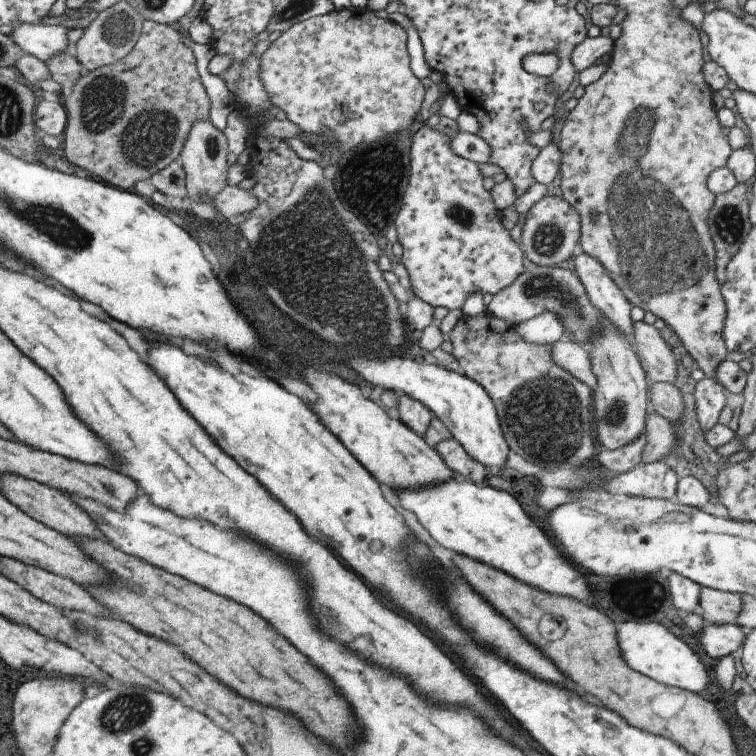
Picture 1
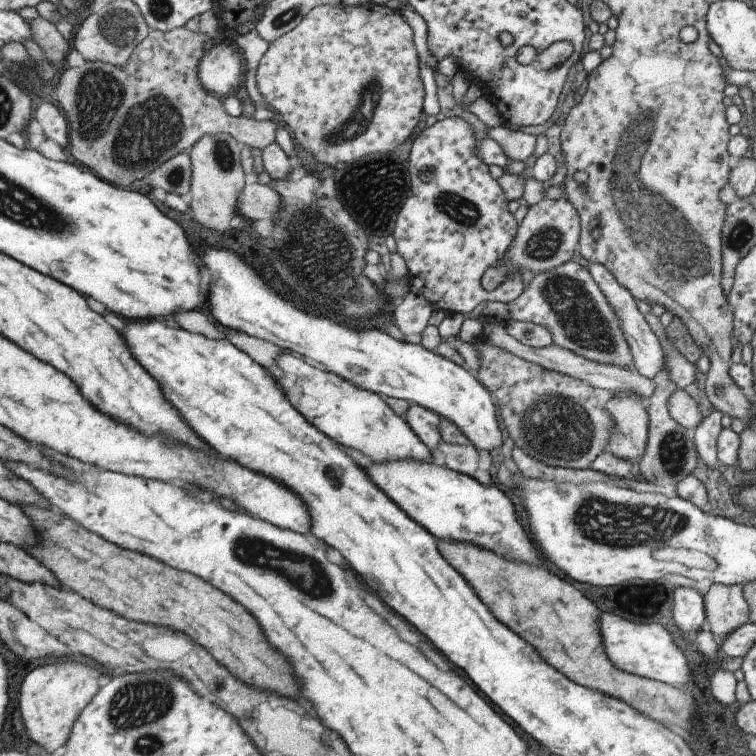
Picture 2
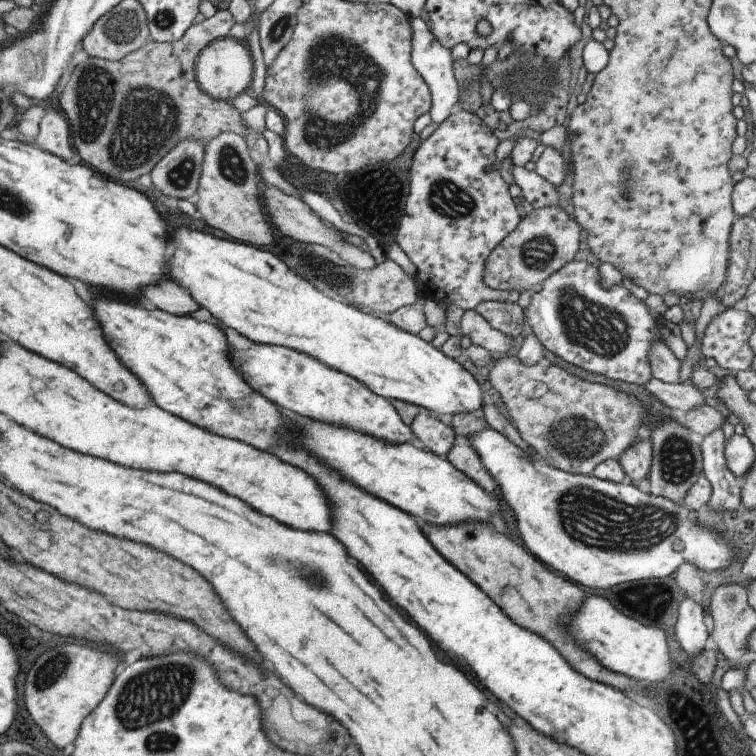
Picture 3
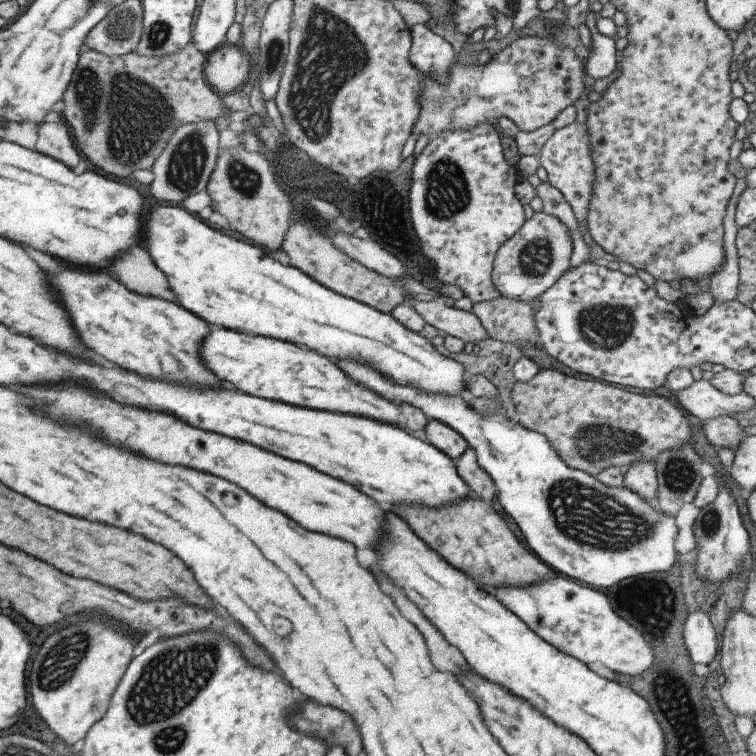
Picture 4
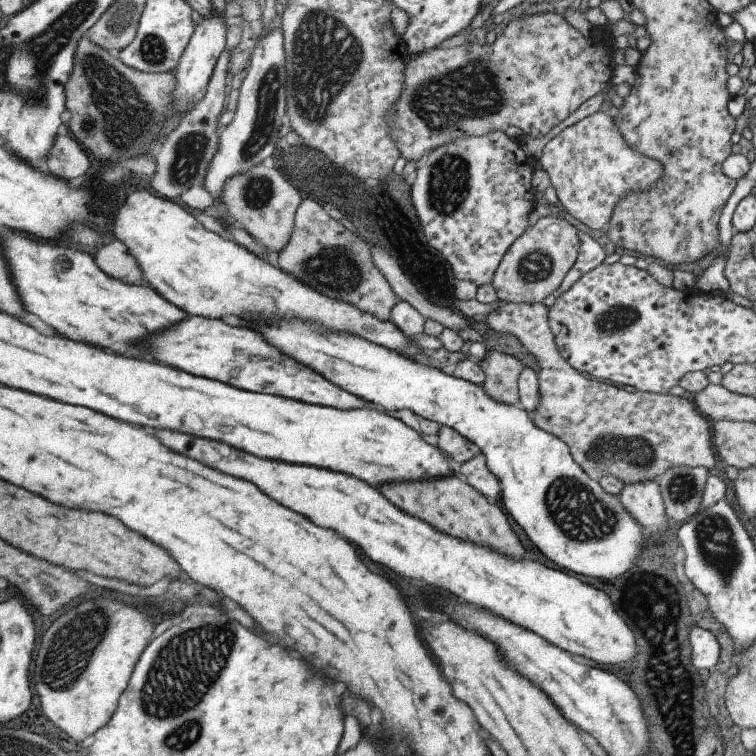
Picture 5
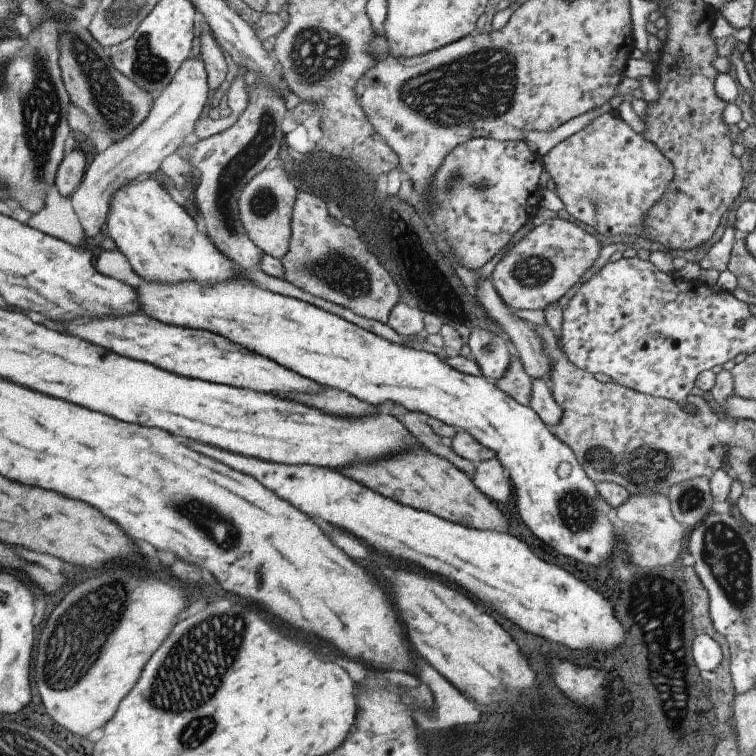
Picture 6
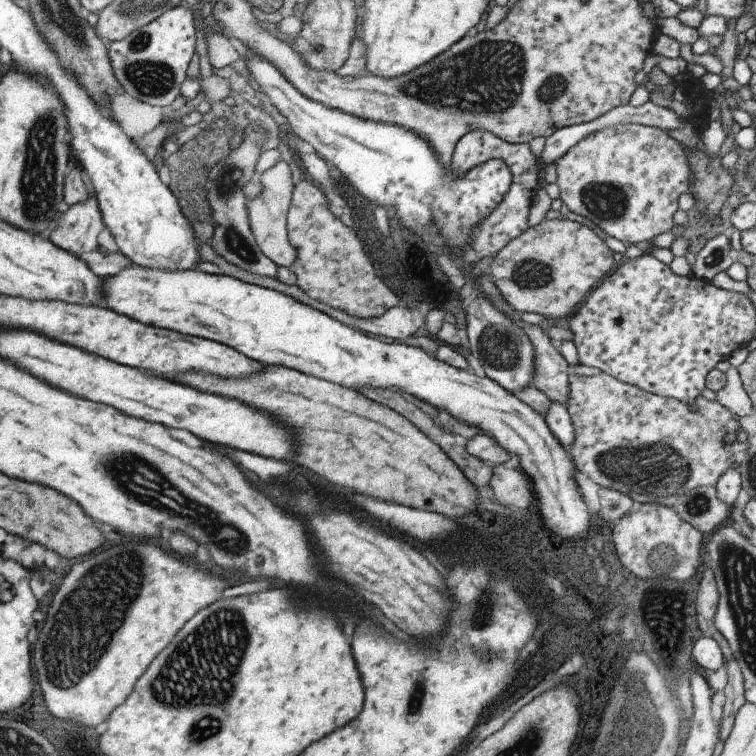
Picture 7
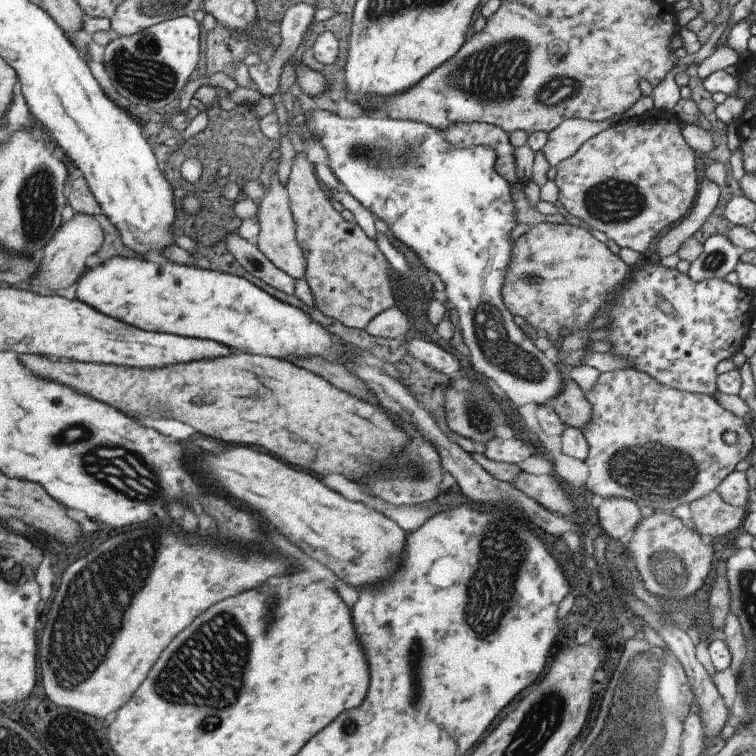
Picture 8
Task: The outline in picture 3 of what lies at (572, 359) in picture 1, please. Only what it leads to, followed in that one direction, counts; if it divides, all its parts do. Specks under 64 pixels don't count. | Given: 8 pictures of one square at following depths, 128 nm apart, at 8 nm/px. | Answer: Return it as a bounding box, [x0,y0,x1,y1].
[459,309,702,413]

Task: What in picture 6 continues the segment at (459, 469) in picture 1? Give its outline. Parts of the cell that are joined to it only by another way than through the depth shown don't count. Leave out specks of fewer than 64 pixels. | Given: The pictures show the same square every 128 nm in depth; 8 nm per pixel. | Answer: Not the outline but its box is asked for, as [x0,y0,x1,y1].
[470,457,512,502]

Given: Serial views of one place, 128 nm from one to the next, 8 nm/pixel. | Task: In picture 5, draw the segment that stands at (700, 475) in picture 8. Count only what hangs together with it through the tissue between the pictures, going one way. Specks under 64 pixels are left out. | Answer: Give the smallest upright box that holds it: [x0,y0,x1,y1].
[482,301,718,484]

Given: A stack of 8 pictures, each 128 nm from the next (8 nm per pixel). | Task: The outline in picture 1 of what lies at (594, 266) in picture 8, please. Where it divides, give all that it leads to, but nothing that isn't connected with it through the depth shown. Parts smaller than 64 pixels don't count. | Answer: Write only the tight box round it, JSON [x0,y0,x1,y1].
[520,197,580,267]

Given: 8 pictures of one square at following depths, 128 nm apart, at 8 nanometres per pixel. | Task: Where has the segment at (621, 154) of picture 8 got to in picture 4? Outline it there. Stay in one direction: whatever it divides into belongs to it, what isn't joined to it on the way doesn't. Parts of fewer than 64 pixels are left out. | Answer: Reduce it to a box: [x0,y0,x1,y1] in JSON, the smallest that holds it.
[538,122,594,222]

